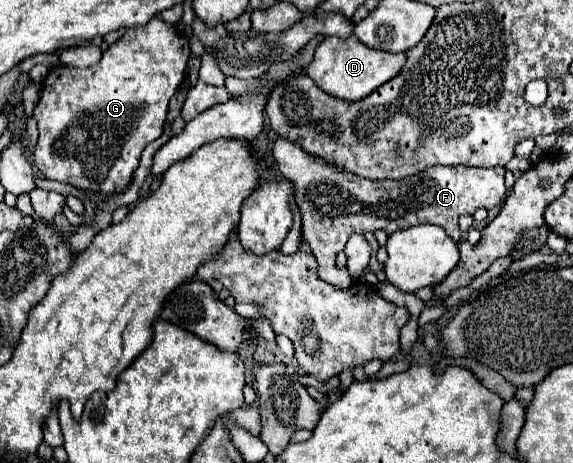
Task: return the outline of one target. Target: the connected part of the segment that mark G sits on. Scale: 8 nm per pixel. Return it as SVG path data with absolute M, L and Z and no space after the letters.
M154 16L144 26L130 28L116 44L112 44L102 60L90 68L56 66L50 70L42 86L40 102L34 108L38 122L38 144L34 148L36 168L50 180L72 184L94 192L122 192L132 180L140 164L142 150L164 132L168 102L184 80L184 70L190 58L190 42L174 26Z

